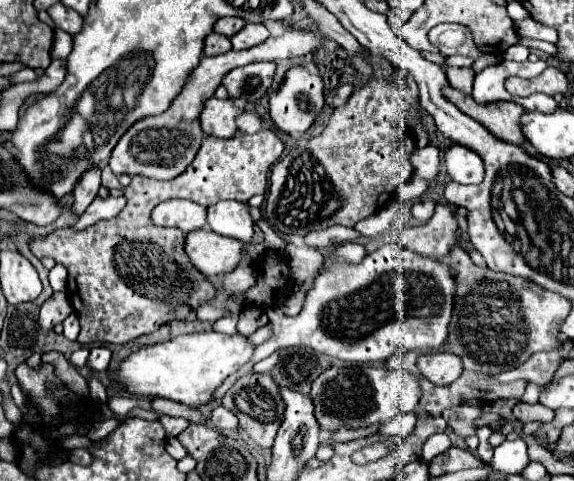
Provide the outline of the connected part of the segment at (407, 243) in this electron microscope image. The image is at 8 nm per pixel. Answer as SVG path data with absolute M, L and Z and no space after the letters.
M437 203L431 221L401 229L397 243L423 257L443 257L453 245L457 245L455 229L457 219L453 217L451 209L443 203Z

